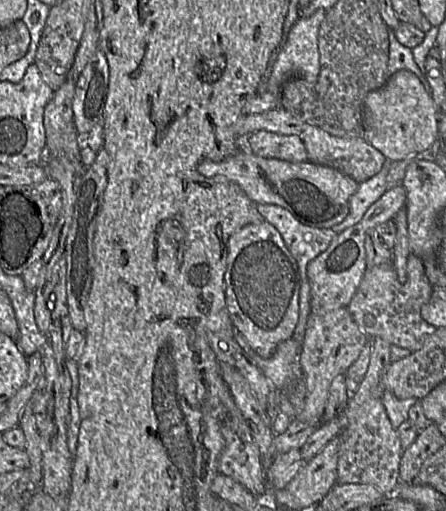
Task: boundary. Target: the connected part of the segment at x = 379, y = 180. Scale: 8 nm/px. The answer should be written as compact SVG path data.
M387 160L378 174L358 183L358 188L349 201L348 216L341 223L331 227L337 235L357 224L369 207L386 192L386 182L391 162Z

